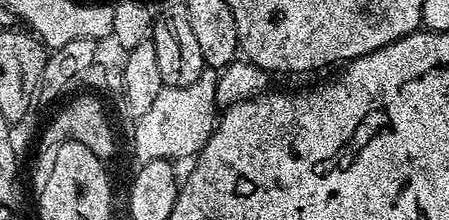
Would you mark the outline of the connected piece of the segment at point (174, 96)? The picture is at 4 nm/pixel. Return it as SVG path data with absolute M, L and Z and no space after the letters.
M206 68L194 84L180 89L166 88L158 92L155 110L151 114L144 114L135 123L136 139L132 142L132 150L140 157L141 163L159 158L191 159L199 154L201 148L208 143L218 121L217 77L217 71Z

